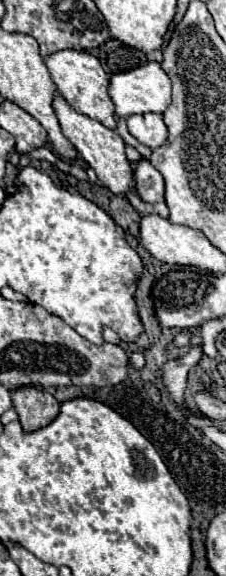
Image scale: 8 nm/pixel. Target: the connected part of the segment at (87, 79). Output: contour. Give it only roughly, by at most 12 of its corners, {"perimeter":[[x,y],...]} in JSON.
{"perimeter":[[57,51],[45,65],[79,113],[115,129],[109,77],[87,51]]}

